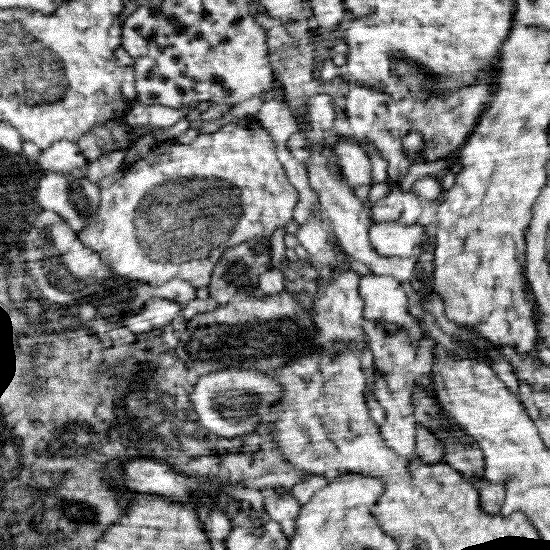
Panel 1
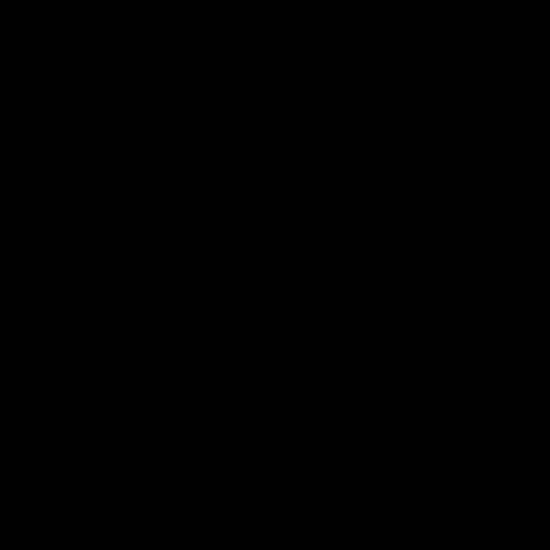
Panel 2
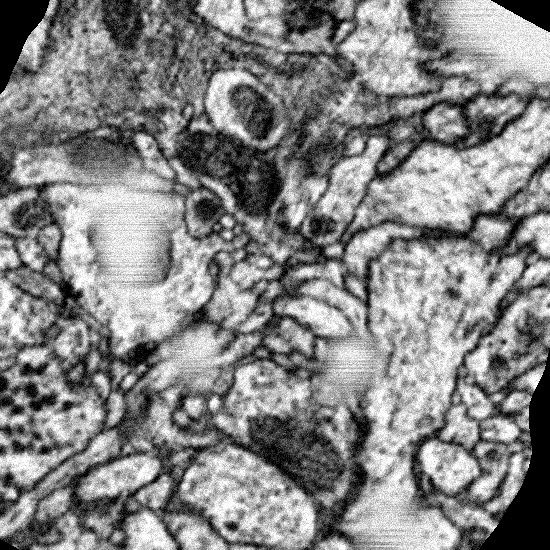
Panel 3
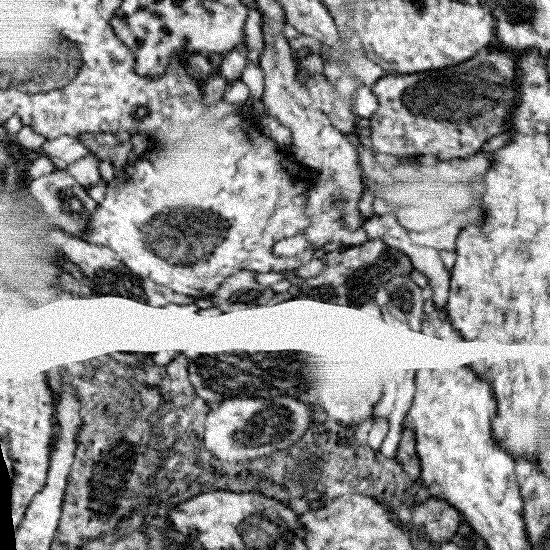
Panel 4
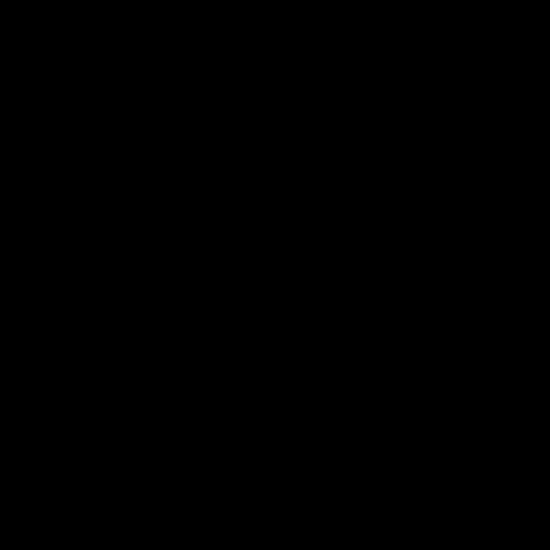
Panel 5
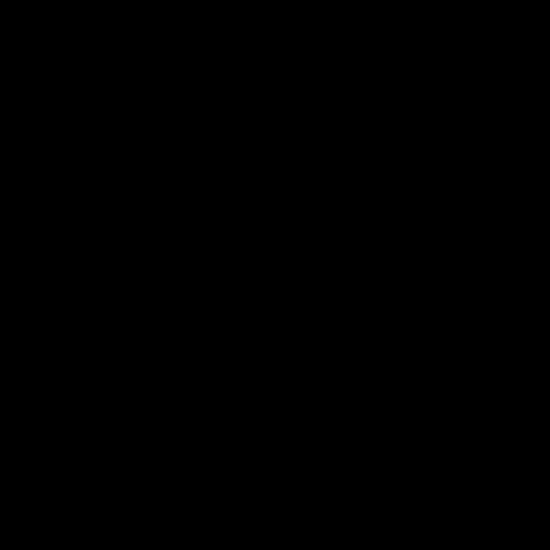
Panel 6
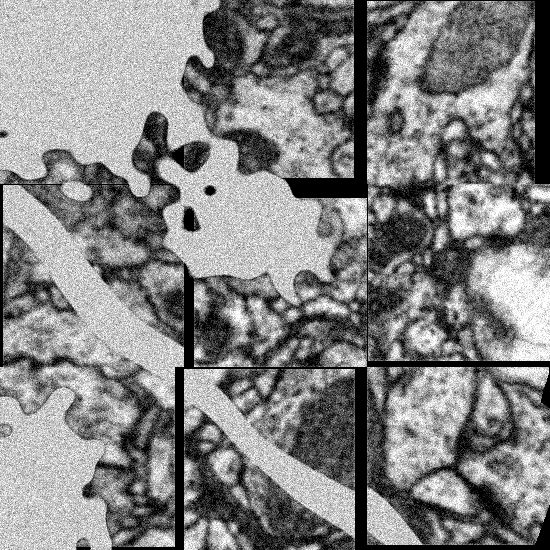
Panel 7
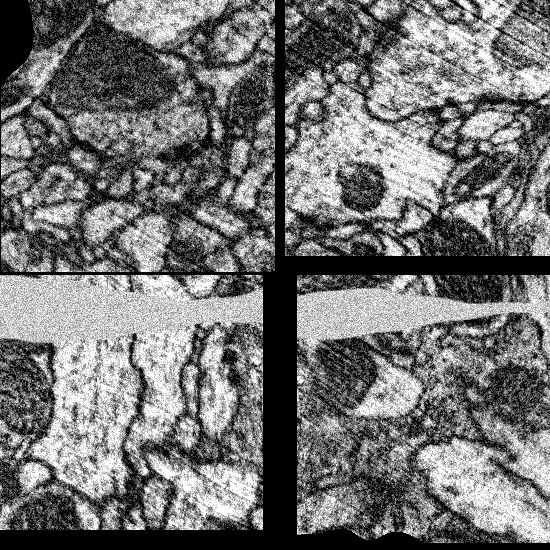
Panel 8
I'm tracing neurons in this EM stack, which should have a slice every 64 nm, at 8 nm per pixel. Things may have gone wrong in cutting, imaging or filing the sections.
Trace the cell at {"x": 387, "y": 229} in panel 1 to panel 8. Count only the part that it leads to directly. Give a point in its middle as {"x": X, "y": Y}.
{"x": 145, "y": 241}

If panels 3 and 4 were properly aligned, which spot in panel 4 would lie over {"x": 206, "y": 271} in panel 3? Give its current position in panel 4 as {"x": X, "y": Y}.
{"x": 279, "y": 234}

